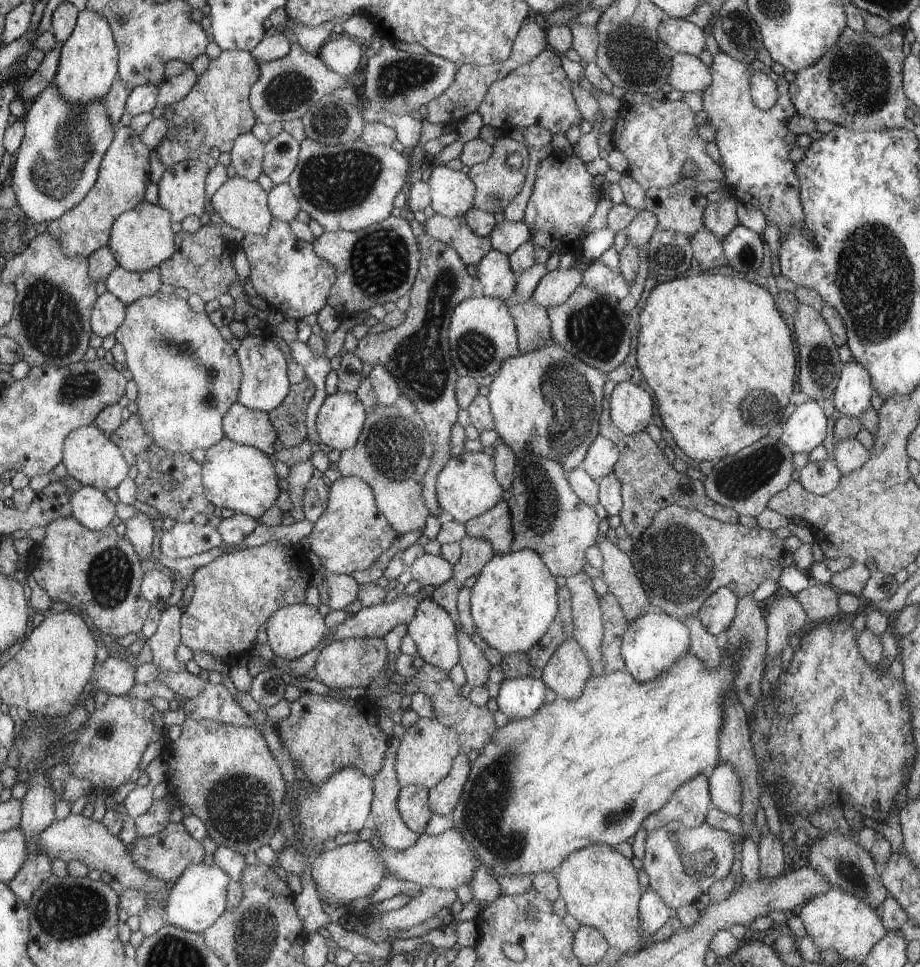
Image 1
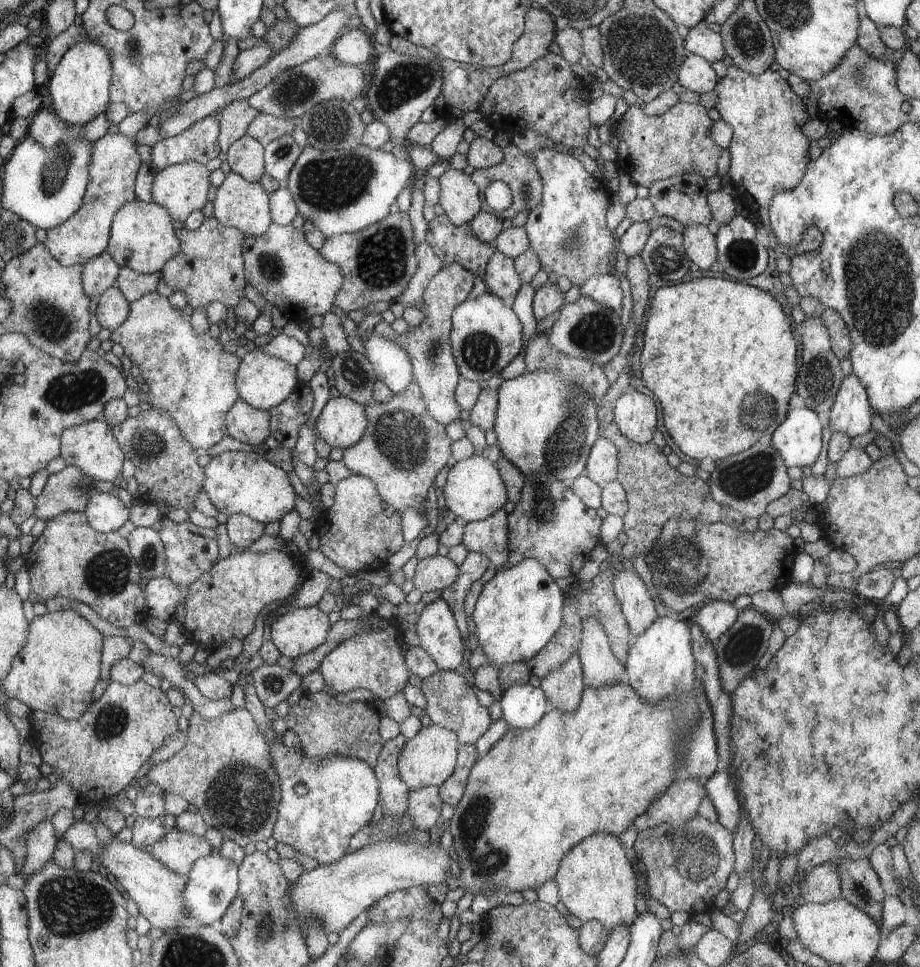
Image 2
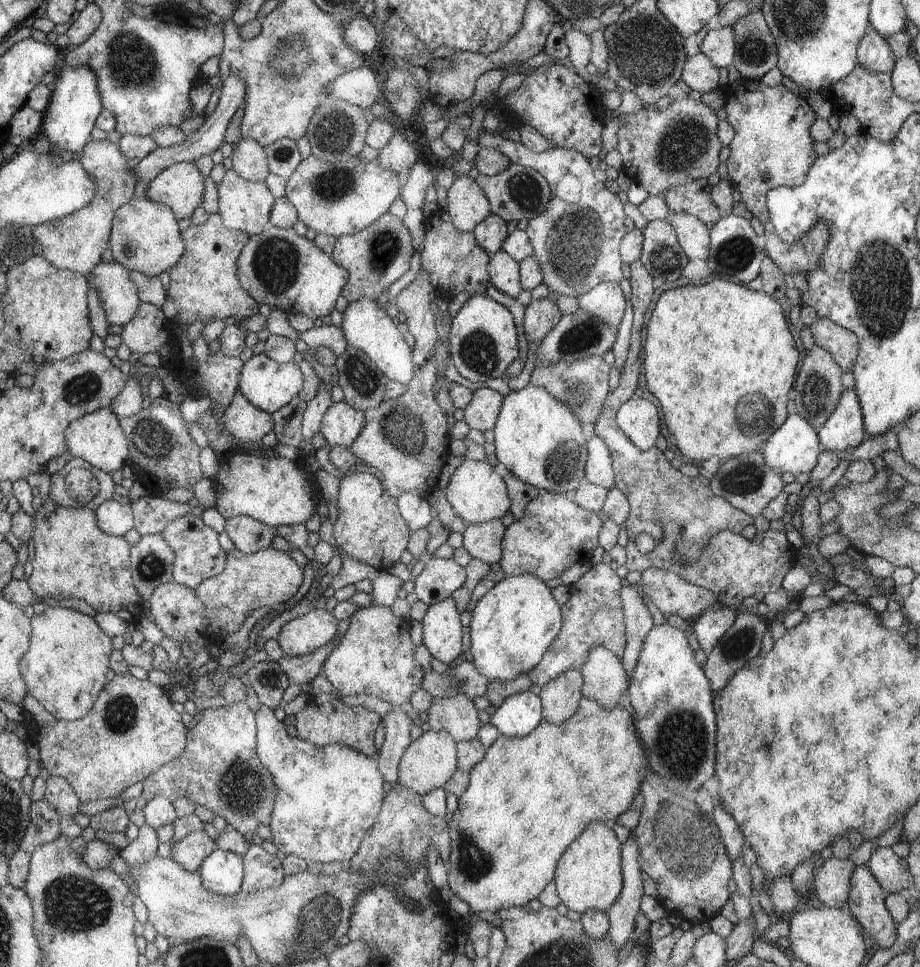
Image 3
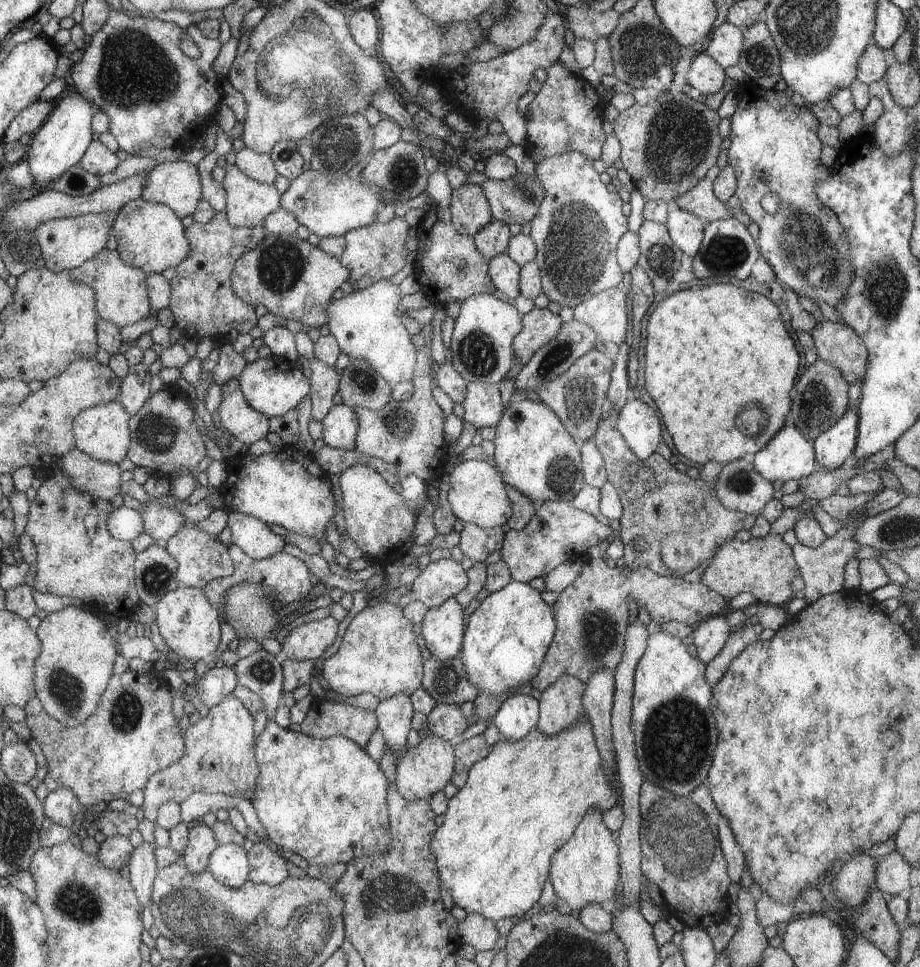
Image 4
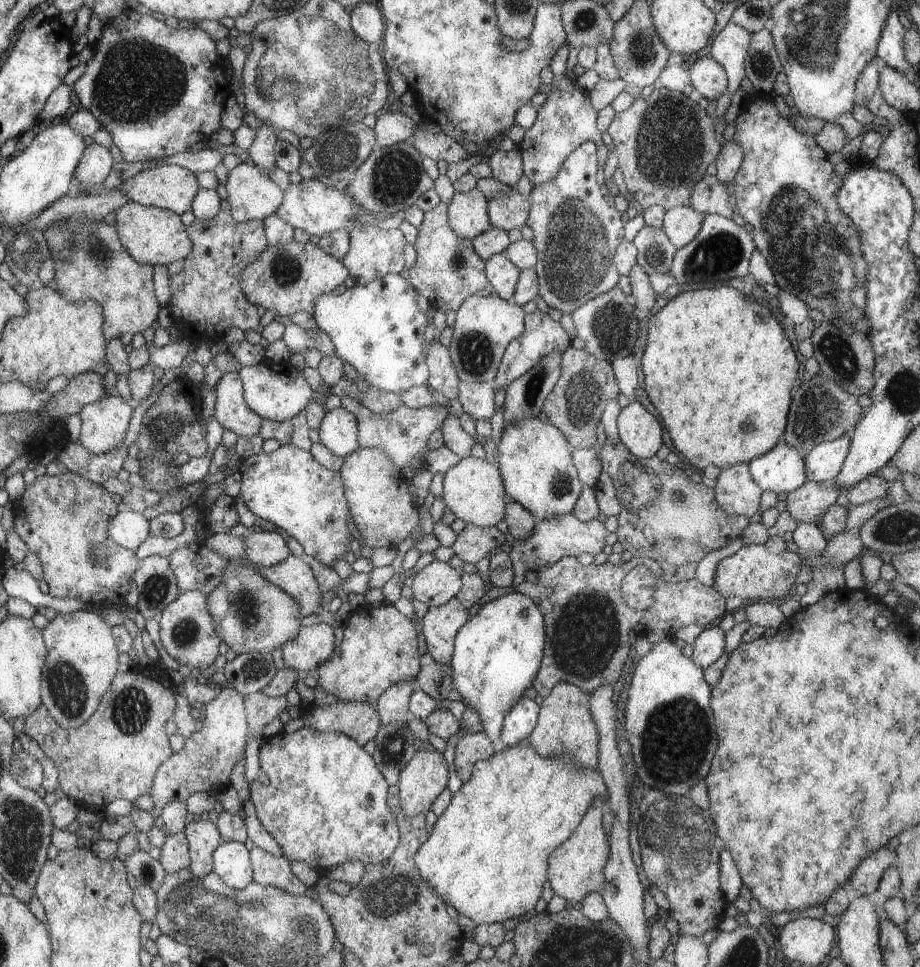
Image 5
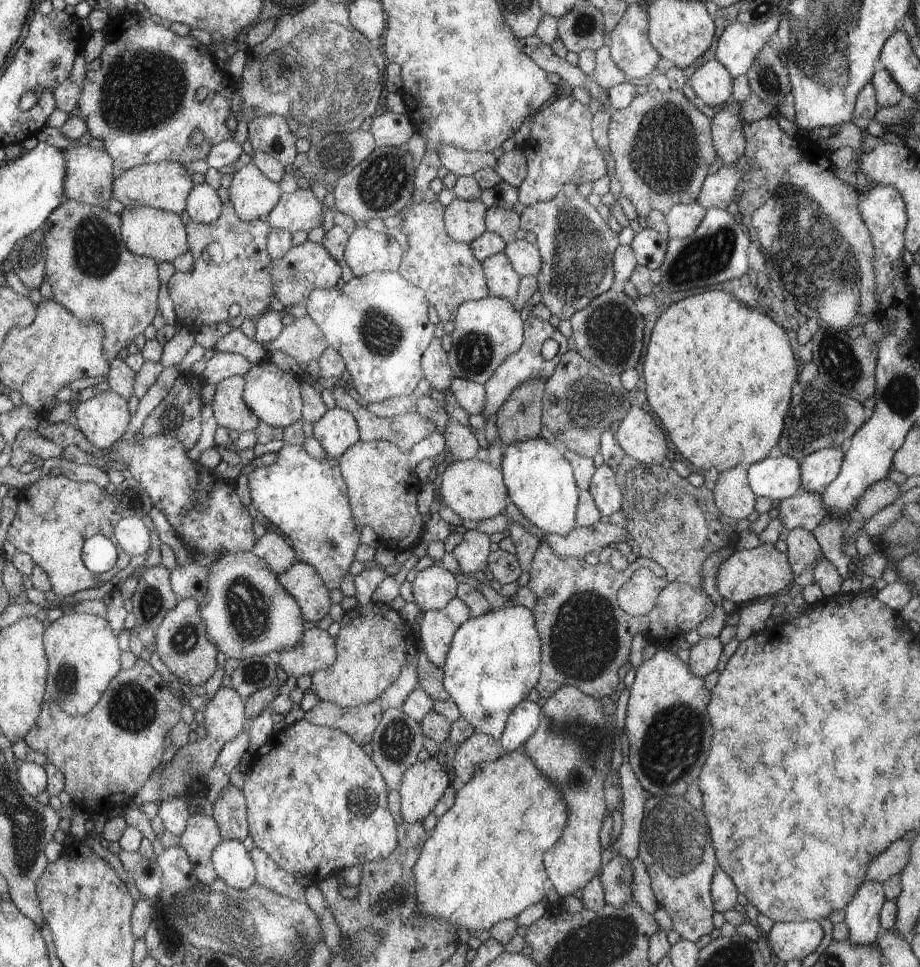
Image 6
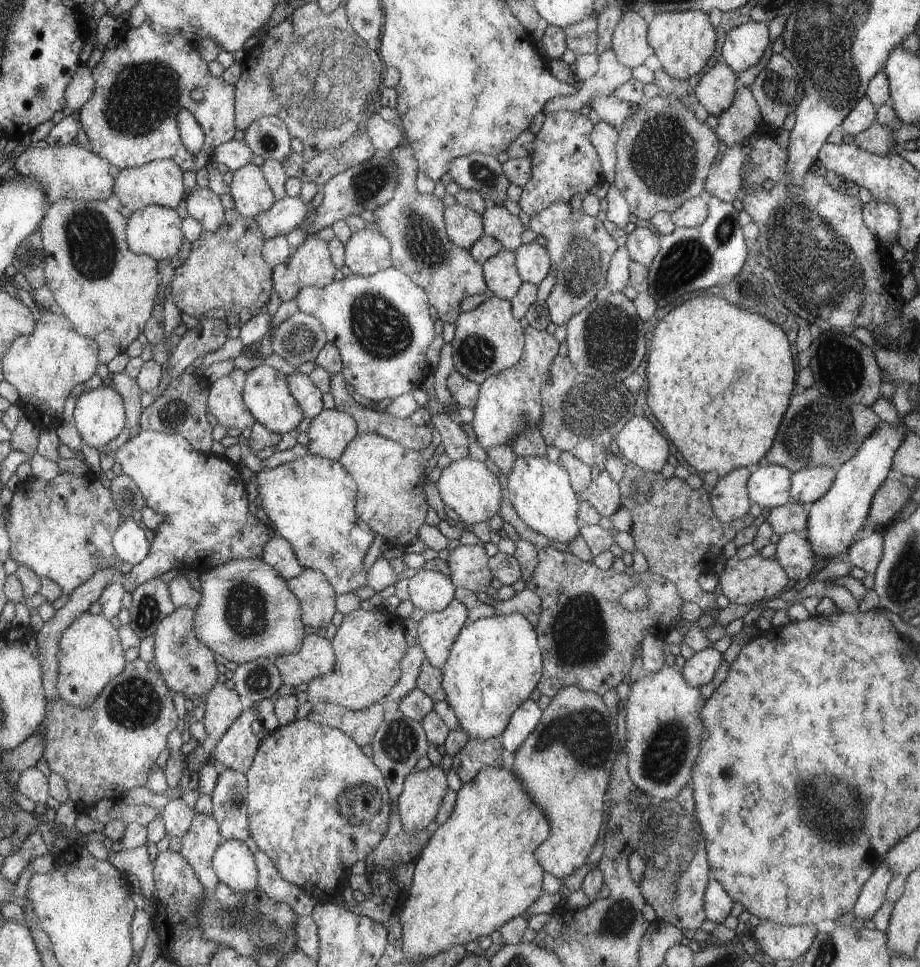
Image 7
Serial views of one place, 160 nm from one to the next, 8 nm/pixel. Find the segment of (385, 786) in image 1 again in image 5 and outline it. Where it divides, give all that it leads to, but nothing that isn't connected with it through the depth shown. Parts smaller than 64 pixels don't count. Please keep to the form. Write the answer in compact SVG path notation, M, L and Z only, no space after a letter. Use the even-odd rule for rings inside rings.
M410 679L393 684L379 696L374 706L382 717L382 725L410 719L410 700L415 690L416 682Z

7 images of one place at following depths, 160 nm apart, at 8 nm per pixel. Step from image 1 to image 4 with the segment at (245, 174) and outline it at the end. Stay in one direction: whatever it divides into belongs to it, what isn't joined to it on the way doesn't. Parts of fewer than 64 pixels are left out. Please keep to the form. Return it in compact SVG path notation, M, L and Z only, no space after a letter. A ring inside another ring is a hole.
M244 147L235 152L235 165L250 178L254 180L274 184L279 172L272 162L270 155L256 154L251 148Z

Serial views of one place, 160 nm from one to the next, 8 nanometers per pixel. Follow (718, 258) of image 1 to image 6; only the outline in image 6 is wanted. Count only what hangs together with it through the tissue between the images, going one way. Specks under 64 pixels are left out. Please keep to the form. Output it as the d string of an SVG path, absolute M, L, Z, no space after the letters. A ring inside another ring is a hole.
M698 201L672 206L665 215L665 222L669 228L667 238L688 238L700 226L706 212L706 208Z

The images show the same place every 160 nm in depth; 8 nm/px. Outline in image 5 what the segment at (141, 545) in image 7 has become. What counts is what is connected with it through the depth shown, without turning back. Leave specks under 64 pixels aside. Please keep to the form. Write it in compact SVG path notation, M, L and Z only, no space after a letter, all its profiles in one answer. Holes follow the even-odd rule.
M123 508L110 522L110 535L117 545L135 552L150 536L149 520Z

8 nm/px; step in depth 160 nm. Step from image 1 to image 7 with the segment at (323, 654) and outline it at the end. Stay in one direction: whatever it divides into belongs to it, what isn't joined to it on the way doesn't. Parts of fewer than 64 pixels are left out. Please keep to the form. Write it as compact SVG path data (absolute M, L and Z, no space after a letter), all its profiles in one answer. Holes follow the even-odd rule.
M360 608L344 615L331 641L336 649L335 671L308 683L308 701L313 705L326 701L353 711L364 710L384 701L402 678L399 664L408 644L404 640L400 619L378 609L365 611Z

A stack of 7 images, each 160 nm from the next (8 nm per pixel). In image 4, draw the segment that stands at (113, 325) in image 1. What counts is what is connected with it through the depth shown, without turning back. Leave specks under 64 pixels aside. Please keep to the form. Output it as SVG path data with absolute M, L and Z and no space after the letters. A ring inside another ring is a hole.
M104 247L94 257L70 270L70 276L73 281L95 289L99 318L115 324L119 329L150 316L151 300L148 300L149 286L146 286L144 269L125 263L118 249Z

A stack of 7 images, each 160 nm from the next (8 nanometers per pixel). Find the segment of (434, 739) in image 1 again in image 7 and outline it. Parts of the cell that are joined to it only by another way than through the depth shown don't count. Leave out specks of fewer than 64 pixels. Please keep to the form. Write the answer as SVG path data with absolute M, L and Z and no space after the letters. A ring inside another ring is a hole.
M431 765L423 771L413 770L405 778L403 791L396 802L404 830L409 835L424 831L430 822L434 822L447 792L442 767Z

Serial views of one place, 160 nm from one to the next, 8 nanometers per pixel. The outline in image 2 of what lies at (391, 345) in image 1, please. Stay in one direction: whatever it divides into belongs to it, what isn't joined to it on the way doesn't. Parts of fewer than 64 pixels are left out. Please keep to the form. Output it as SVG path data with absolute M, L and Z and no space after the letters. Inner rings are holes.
M458 262L442 266L440 272L426 284L422 300L427 305L424 320L418 326L412 326L396 339L396 344L404 348L412 361L412 382L418 384L428 413L438 424L452 424L460 414L459 404L454 400L454 390L458 387L462 377L451 350L452 318L455 309L466 301L476 276L468 272Z

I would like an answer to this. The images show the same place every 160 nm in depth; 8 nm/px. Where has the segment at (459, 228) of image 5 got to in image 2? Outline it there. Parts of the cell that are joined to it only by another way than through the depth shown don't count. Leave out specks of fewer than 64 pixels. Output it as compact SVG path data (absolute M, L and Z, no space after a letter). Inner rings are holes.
M449 168L438 178L438 182L440 182L439 204L444 208L451 224L455 226L469 224L485 209L482 190L470 175Z

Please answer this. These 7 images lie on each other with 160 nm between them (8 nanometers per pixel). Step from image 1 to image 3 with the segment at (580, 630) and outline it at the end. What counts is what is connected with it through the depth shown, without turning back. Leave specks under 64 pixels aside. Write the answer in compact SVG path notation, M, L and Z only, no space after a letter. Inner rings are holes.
M592 646L588 652L588 659L583 663L583 698L592 698L602 704L604 708L612 710L618 705L618 701L628 689L628 674L624 670L621 658L604 646Z

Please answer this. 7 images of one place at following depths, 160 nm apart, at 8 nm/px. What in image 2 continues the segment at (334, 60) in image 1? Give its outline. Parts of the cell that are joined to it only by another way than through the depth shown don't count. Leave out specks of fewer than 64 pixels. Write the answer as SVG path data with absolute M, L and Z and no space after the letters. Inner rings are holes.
M354 27L337 37L330 52L340 62L340 65L362 67L362 62L366 62L370 58L372 44L370 44L370 38L364 30Z

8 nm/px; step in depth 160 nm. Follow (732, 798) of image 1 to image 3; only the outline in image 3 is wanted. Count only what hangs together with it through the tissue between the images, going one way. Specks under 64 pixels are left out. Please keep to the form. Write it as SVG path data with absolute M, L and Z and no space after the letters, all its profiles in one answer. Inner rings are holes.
M717 802L711 816L719 829L722 843L728 850L730 861L740 859L743 856L742 848L746 846L745 838L738 823L732 818L732 814L720 802Z

